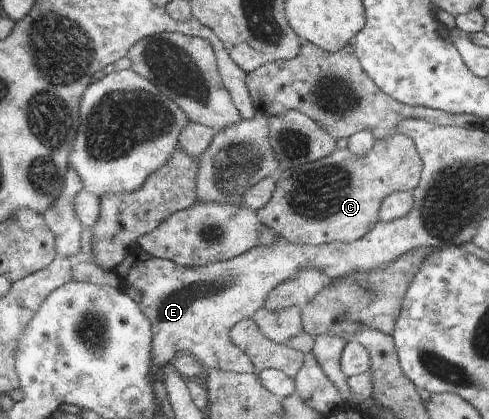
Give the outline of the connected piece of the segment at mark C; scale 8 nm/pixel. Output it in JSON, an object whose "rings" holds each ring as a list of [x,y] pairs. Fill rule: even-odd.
{"rings":[[[396,133],[376,139],[372,150],[363,157],[347,148],[336,149],[331,155],[298,169],[278,172],[274,196],[255,213],[264,226],[294,244],[358,241],[380,221],[379,208],[384,199],[398,191],[414,192],[422,178],[422,170],[422,156],[414,139]]]}

